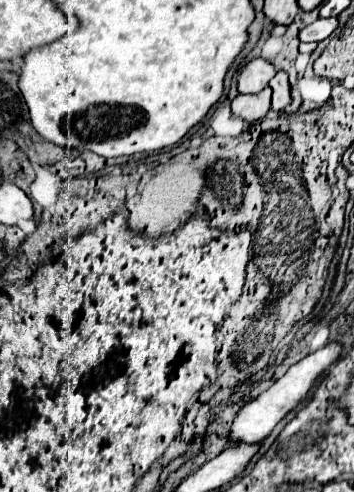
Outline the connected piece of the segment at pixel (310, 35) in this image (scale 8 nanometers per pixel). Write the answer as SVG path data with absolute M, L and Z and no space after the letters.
M338 17L318 19L300 31L300 41L324 41L334 33L336 27L338 27Z

